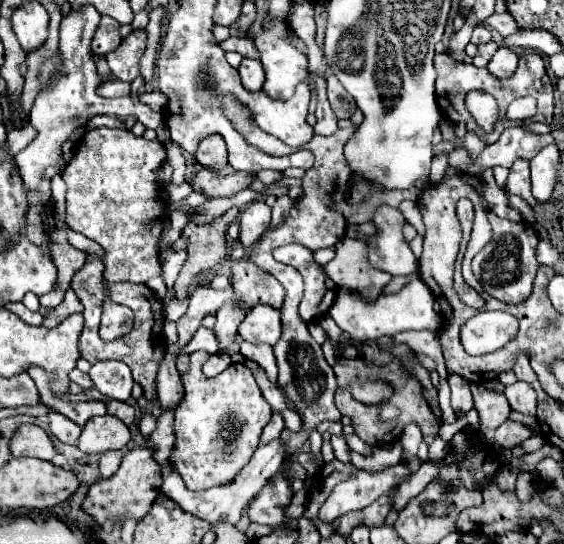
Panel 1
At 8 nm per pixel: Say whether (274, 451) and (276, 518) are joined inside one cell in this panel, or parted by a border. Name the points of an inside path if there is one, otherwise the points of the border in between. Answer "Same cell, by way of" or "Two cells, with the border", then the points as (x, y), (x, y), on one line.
Two cells, with the border (245, 515), (249, 504), (265, 487), (265, 484), (275, 474), (282, 471)

